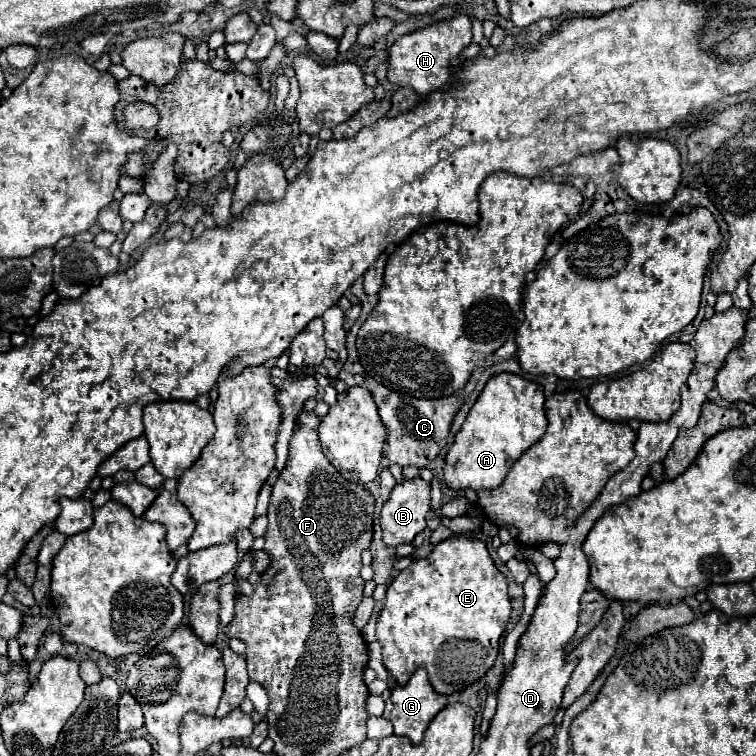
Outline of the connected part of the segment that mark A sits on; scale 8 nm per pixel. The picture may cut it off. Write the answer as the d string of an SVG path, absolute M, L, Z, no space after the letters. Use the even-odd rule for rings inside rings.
M516 374L492 376L468 412L444 462L444 482L452 490L486 490L504 482L512 464L546 432L544 388Z

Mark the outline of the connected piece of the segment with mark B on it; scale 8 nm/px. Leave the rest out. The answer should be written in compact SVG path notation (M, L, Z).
M422 478L404 480L394 486L392 498L382 506L380 512L380 526L382 526L382 542L386 546L398 546L398 544L410 544L416 534L420 534L426 528L426 514L430 512L430 484Z

